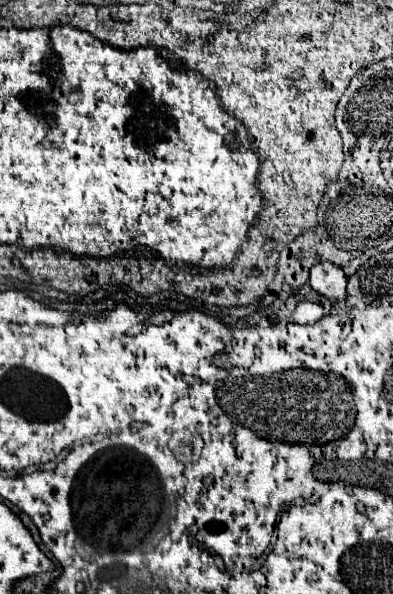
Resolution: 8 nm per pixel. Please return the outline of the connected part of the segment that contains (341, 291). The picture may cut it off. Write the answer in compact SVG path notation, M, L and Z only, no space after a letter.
M325 260L325 262L317 262L311 268L309 284L319 294L323 294L323 296L327 296L331 300L341 300L341 298L345 298L347 276L343 274L343 270L339 266Z

